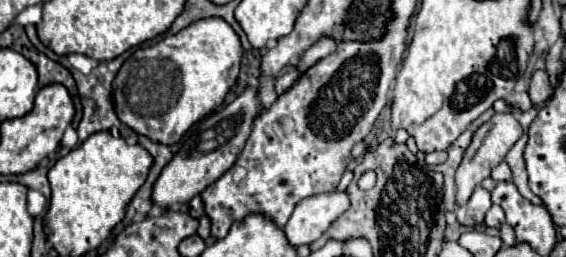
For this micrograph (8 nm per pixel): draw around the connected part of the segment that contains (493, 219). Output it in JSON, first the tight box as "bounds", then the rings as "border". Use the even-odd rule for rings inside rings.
{"bounds":[484,206,504,228],"border":[[[492,206],[488,212],[486,212],[486,220],[484,224],[486,226],[494,226],[494,228],[500,228],[500,224],[504,222],[504,212],[500,206]]]}

